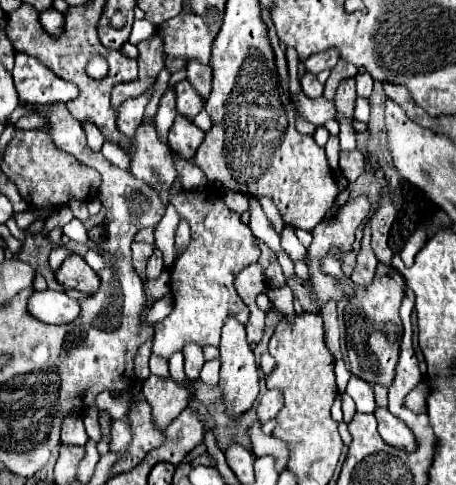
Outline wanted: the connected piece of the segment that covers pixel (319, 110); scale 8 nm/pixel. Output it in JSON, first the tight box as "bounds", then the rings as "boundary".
{"bounds":[292,93,336,125],"boundary":[[[300,93],[296,99],[292,99],[292,103],[296,105],[296,111],[302,113],[302,117],[306,117],[314,125],[324,125],[326,121],[336,117],[334,101],[328,101],[326,97],[308,99],[304,93]]]}

